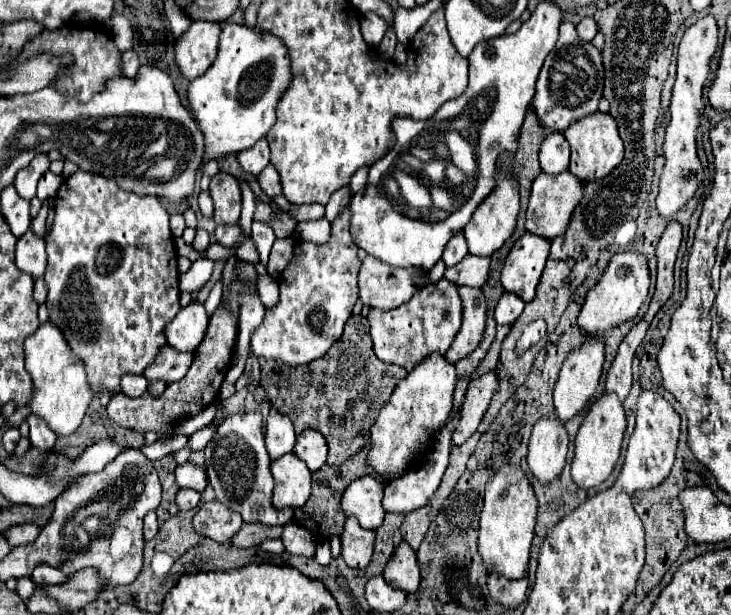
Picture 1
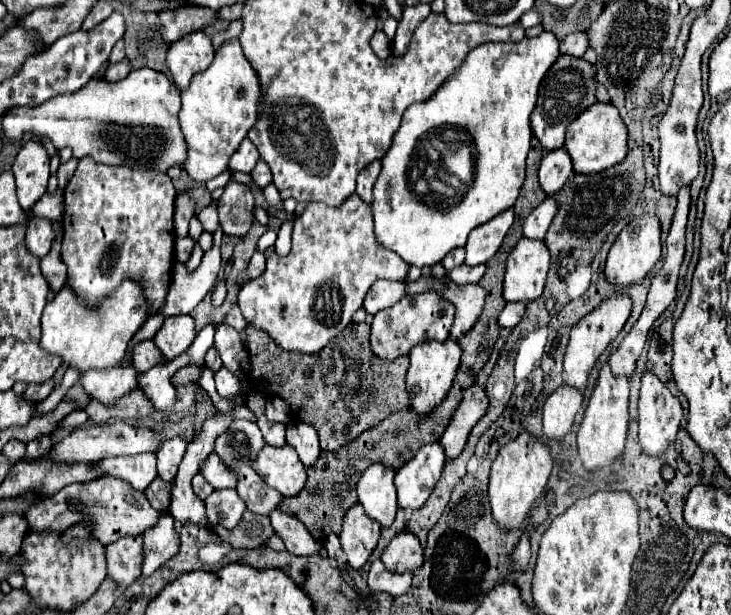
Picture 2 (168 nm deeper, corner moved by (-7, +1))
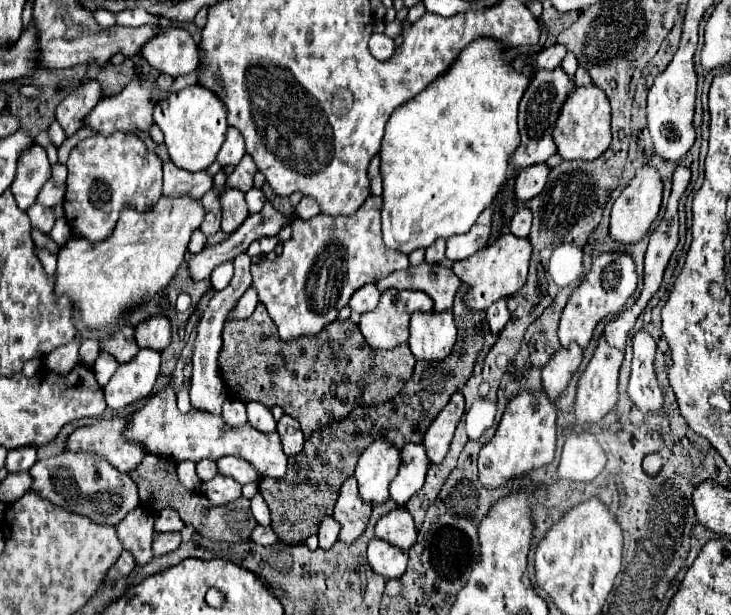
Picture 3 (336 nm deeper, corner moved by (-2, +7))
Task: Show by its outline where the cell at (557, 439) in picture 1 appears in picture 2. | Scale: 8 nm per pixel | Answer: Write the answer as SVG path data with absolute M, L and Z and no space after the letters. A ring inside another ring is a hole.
M559 386L547 402L543 410L543 434L547 438L563 440L565 434L571 430L571 424L575 420L575 414L583 402L583 394L575 390L575 386Z

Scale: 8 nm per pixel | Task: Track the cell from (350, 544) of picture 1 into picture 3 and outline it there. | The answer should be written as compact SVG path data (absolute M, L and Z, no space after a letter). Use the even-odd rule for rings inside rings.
M354 476L348 478L342 484L340 496L334 506L334 520L340 524L338 542L348 544L348 546L354 544L360 538L360 534L366 530L370 512L372 512L372 506L360 500Z

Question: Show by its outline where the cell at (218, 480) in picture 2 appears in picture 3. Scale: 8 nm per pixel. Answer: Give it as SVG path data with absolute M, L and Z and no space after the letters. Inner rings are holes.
M222 456L222 458L216 460L216 464L218 464L218 474L230 476L238 484L246 484L250 480L258 480L258 472L254 472L254 468L250 468L250 464L246 464L242 458Z

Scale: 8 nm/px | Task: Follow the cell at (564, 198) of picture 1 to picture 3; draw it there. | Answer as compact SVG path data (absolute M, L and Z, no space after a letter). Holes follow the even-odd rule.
M520 206L510 220L510 232L514 236L526 238L530 234L530 226L532 226L532 210L528 206Z

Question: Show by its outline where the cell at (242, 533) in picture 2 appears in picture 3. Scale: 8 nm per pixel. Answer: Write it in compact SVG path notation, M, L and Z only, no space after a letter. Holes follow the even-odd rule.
M146 454L144 460L140 462L140 466L134 472L130 472L130 476L138 484L138 492L140 492L140 500L142 500L144 508L148 508L152 512L158 512L166 506L174 508L174 510L178 510L184 524L192 524L194 530L208 540L248 542L250 532L258 526L258 522L250 510L250 500L246 500L246 498L238 498L238 500L234 500L234 504L224 504L222 508L210 508L210 502L206 500L206 496L196 494L196 492L194 494L186 492L176 478L176 462L174 460Z

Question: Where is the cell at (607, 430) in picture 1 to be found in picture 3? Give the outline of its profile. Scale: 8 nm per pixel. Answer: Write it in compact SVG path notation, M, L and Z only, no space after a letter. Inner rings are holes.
M600 336L598 346L594 350L594 356L592 356L588 368L584 370L584 374L578 380L576 422L580 426L600 422L608 412L612 412L616 408L616 402L618 402L618 370L622 366L622 360L624 360L624 352L618 352L616 348L610 348L606 344L604 336Z

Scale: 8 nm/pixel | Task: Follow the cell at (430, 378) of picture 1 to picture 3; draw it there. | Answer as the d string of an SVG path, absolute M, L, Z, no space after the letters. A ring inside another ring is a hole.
M414 312L410 320L408 344L416 360L434 362L450 356L456 344L452 312Z

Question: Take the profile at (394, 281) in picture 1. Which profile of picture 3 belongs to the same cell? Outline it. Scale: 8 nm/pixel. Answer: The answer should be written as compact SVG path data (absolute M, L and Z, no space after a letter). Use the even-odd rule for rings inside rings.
M370 282L370 284L362 286L362 288L352 296L352 300L350 300L348 306L350 306L354 312L358 312L358 314L370 312L370 310L374 310L374 308L378 306L380 294L382 294L382 292L376 288L376 284Z

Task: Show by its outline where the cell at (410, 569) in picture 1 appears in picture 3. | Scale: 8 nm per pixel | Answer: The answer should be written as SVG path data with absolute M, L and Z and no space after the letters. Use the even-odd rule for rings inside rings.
M398 508L386 514L384 518L380 518L376 524L376 536L396 546L398 550L408 552L408 548L416 544L416 528L410 512L406 512L404 508Z

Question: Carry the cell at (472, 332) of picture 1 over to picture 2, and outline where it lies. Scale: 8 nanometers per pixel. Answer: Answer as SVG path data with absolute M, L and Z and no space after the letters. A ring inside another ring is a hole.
M421 276L415 282L405 284L407 294L415 294L415 290L433 290L443 300L455 306L455 320L451 326L451 338L461 338L467 330L473 328L475 320L479 318L483 304L485 304L485 290L479 284L455 284L449 276L435 278L435 276Z

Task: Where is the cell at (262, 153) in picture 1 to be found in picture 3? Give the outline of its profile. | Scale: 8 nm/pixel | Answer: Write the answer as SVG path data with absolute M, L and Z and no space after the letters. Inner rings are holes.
M228 128L228 134L226 134L226 142L224 146L220 148L218 152L218 164L224 168L224 166L236 166L242 156L246 154L244 150L244 138L242 134L236 130L236 128Z

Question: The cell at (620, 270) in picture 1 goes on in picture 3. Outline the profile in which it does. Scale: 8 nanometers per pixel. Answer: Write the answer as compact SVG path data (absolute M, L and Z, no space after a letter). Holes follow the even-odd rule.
M644 166L636 172L634 180L624 188L624 192L616 198L614 206L612 206L612 216L610 216L610 236L620 242L622 246L632 246L636 242L640 242L650 230L652 224L658 218L660 212L660 198L662 196L662 182L660 176L654 168Z

